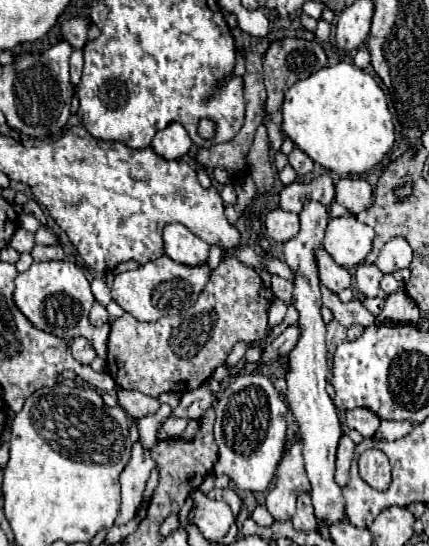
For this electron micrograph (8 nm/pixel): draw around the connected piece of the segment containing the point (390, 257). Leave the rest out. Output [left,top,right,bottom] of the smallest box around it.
[375,238,411,274]

